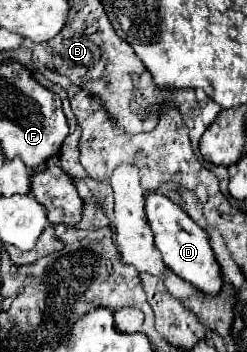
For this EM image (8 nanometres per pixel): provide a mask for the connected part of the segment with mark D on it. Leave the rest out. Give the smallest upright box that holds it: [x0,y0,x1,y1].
[145,193,221,295]

